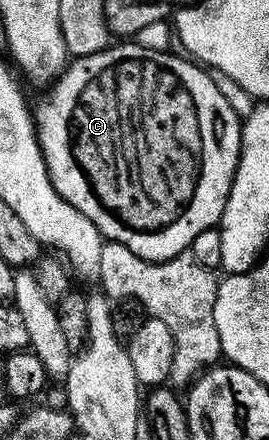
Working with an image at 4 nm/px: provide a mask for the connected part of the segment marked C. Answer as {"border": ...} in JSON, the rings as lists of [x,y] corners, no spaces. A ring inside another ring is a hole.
{"border":[[[116,42],[109,47],[103,48],[100,52],[95,52],[89,56],[77,56],[67,65],[67,67],[65,67],[64,71],[56,77],[54,83],[49,87],[53,88],[49,90],[48,97],[46,97],[37,108],[36,105],[34,108],[36,140],[40,144],[40,152],[43,154],[44,161],[46,162],[48,177],[50,178],[50,182],[54,186],[54,190],[57,194],[66,202],[70,202],[70,206],[74,206],[74,210],[86,214],[86,218],[90,218],[90,222],[94,222],[94,226],[98,231],[100,231],[100,235],[105,241],[113,240],[114,242],[118,242],[122,246],[134,250],[134,254],[138,254],[138,258],[142,258],[143,260],[155,260],[157,262],[162,260],[172,260],[175,256],[187,253],[192,247],[194,238],[198,238],[198,234],[202,234],[202,230],[214,228],[219,225],[220,215],[224,213],[224,207],[226,206],[228,195],[230,194],[232,179],[234,178],[236,167],[240,161],[240,126],[242,120],[239,116],[236,116],[234,110],[231,109],[229,102],[226,102],[226,98],[222,96],[221,91],[218,90],[218,86],[215,85],[213,77],[209,75],[209,73],[205,71],[199,63],[193,62],[191,59],[185,58],[183,55],[180,55],[180,57],[171,56],[171,54],[171,51],[167,50],[165,52],[159,52],[157,49],[148,49],[146,46],[142,46],[135,42]]]}

